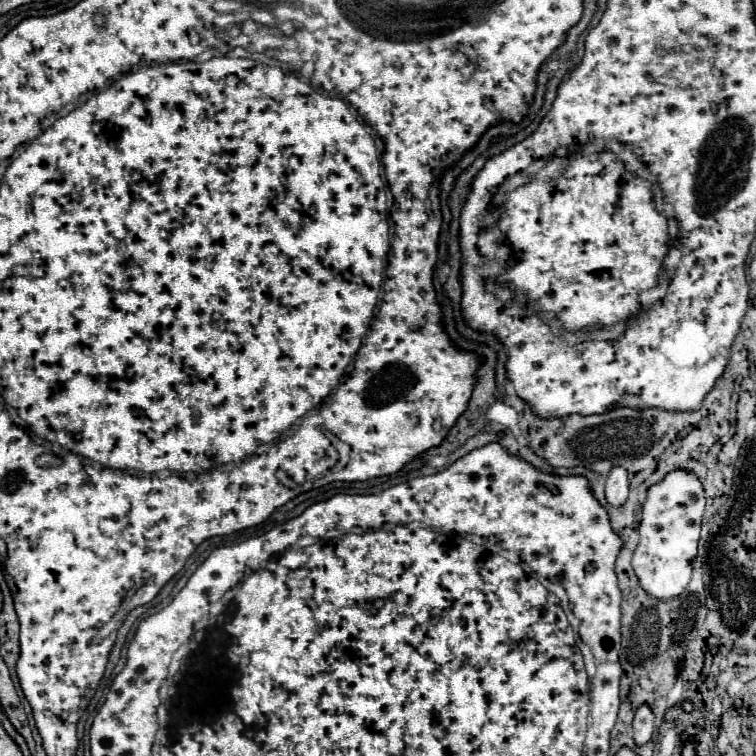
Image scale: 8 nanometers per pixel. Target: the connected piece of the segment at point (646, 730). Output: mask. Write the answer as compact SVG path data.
M643 703L637 711L635 711L635 719L633 719L633 739L637 745L643 745L651 739L653 735L653 723L655 723L655 717L653 717L653 711L647 703Z

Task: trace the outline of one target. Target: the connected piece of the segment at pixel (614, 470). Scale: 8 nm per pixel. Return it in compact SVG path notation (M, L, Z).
M621 465L611 467L609 475L607 475L607 483L605 483L605 497L611 505L619 507L625 503L627 499L627 489L629 489L629 479L627 479L627 471Z

